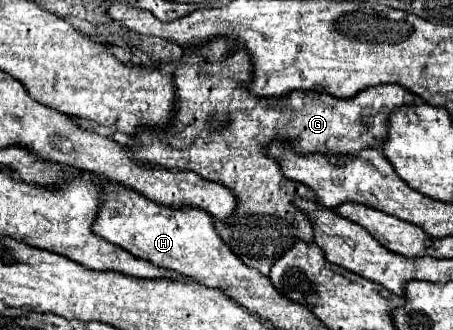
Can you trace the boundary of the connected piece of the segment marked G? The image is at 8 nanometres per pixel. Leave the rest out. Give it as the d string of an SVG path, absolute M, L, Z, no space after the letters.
M211 40L207 48L195 48L191 50L183 62L175 70L175 86L179 86L177 92L177 120L175 128L171 132L159 132L159 136L151 136L151 132L143 132L143 136L137 136L139 144L131 146L133 156L147 164L157 164L165 168L179 168L179 170L193 170L205 180L221 182L227 188L231 188L239 198L239 208L235 210L235 216L231 220L219 222L215 220L215 228L223 242L237 254L241 260L257 268L261 274L269 274L271 264L279 260L297 240L303 240L307 244L313 242L313 226L301 208L293 204L295 198L307 198L311 202L317 202L317 196L311 188L305 188L301 182L289 180L283 176L279 162L269 156L267 148L271 142L287 142L295 152L303 154L357 154L365 148L379 148L383 144L383 138L387 136L389 116L395 108L413 104L415 96L397 86L397 84L379 84L371 86L363 92L359 92L353 98L335 98L331 94L319 94L319 92L291 92L281 98L259 98L253 96L243 84L251 78L251 62L247 52L239 48L239 44L231 44L231 40Z

